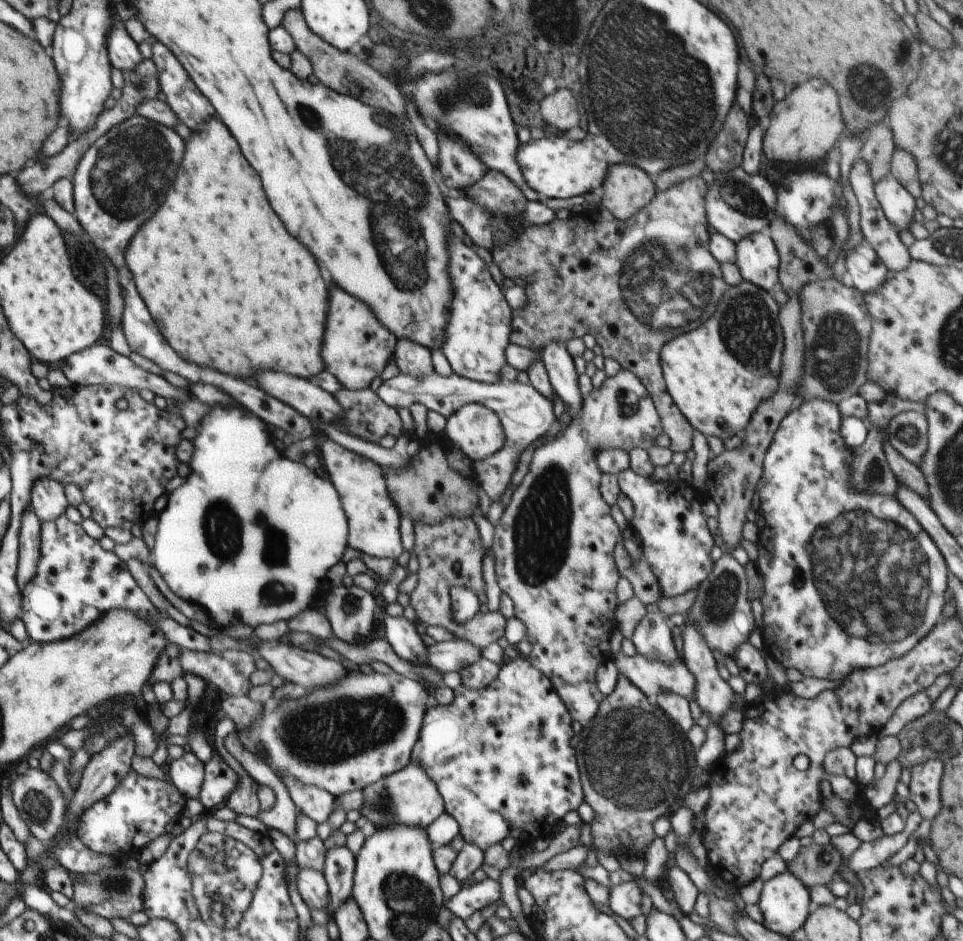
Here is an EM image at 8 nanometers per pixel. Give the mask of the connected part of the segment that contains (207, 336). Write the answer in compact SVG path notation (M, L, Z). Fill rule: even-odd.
M220 120L206 121L201 127L195 129L193 136L186 141L182 170L176 178L176 184L168 190L166 202L160 206L154 218L148 220L142 226L142 230L138 230L138 234L134 236L134 242L130 242L130 250L126 250L126 262L130 262L130 270L134 270L134 278L138 278L138 290L142 290L142 298L150 302L150 310L154 310L154 318L162 322L162 334L170 338L170 346L174 346L174 350L178 350L178 354L182 354L186 362L194 362L198 366L212 364L214 370L220 370L224 374L234 374L240 378L254 378L254 374L258 374L260 370L272 368L272 370L280 370L292 376L312 379L318 372L325 370L320 350L322 350L324 324L326 324L326 314L328 314L328 286L324 278L320 276L318 264L312 258L312 254L296 238L288 234L288 230L284 228L276 212L270 208L260 176L242 156L238 142L234 140L234 136L228 132L228 128Z

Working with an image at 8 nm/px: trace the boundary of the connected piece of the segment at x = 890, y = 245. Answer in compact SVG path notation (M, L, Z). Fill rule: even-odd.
M858 158L850 173L850 182L857 196L860 207L860 228L863 232L864 239L872 246L874 252L878 253L879 259L887 266L890 271L904 270L913 259L909 248L906 247L897 228L886 218L885 212L882 210L880 203L875 195L875 184L870 174L869 166L864 160Z

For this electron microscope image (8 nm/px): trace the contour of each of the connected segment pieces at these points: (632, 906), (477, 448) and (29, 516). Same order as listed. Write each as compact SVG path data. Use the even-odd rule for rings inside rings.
M631 880L611 887L608 906L612 912L630 921L632 918L640 916L642 897L643 891L640 890L640 886Z
M480 403L459 408L447 418L446 435L461 450L460 456L480 461L505 445L505 432L498 415Z
M32 508L22 515L20 565L17 570L17 582L21 588L37 575L41 557L41 523Z

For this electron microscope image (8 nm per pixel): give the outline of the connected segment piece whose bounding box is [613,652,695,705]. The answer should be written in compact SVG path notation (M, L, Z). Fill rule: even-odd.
M620 652L613 662L620 674L624 674L639 688L653 705L656 704L659 694L671 692L688 699L695 691L695 676L682 660L668 665L642 655L629 657Z

